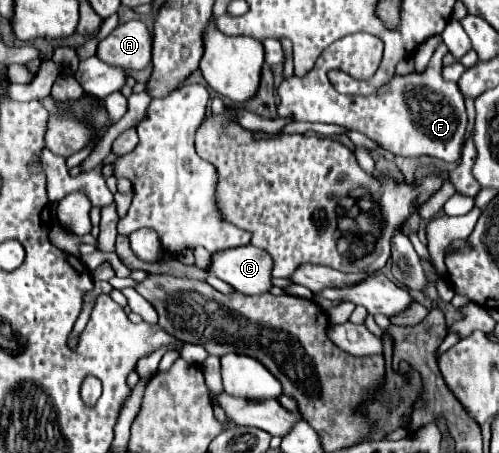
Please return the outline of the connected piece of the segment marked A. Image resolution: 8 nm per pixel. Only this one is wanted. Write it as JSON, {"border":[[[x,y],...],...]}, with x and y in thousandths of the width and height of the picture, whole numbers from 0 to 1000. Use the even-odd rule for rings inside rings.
{"border":[[[279,44],[238,53],[194,102],[194,128],[246,155],[283,155],[303,137],[303,75]]]}

